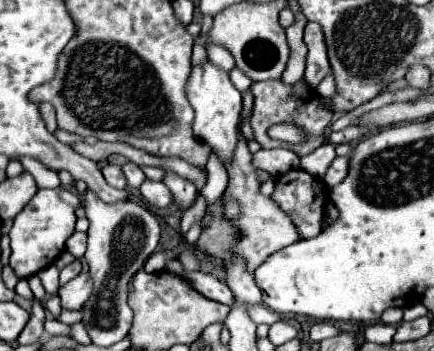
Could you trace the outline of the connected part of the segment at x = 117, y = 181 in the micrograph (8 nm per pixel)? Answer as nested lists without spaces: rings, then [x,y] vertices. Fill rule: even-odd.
[[[107,163],[107,165],[103,167],[103,175],[105,175],[105,181],[107,181],[111,187],[127,189],[127,181],[125,181],[125,175],[123,175],[123,171],[121,171],[119,165]]]

